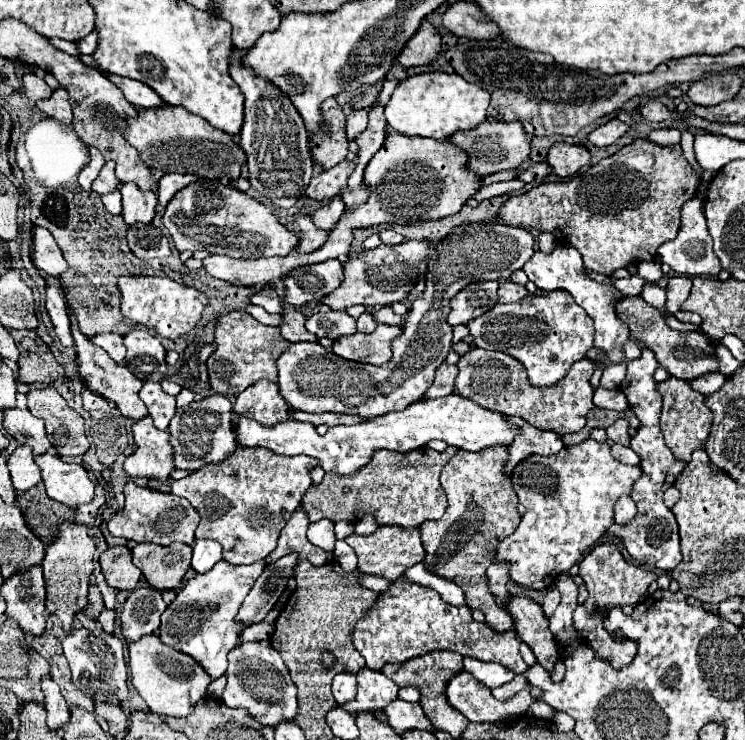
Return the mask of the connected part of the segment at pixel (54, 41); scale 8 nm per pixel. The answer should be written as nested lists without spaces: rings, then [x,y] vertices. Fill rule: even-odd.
[[[48,38],[47,39],[52,45],[54,45],[56,48],[58,48],[59,50],[62,50],[66,53],[68,53],[69,55],[72,56],[79,56],[80,52],[77,48],[77,45],[75,44],[75,42],[71,42],[71,41],[66,41],[60,38]]]

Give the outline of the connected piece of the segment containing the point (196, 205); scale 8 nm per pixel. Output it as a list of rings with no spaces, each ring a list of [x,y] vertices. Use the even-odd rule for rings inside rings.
[[[197,180],[179,190],[163,214],[163,224],[179,252],[207,250],[231,258],[267,258],[285,256],[297,246],[297,236],[277,220],[269,206],[221,180]]]

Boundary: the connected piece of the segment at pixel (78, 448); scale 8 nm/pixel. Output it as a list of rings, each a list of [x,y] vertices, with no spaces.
[[[55,388],[29,390],[27,408],[33,416],[45,420],[47,438],[57,448],[59,456],[83,456],[89,450],[83,418],[67,406],[65,398]]]

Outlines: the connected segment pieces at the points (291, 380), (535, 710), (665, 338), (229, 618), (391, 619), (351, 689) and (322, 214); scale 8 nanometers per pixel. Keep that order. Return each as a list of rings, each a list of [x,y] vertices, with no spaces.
[[[463,224],[453,228],[443,240],[433,244],[433,252],[427,260],[427,288],[421,298],[413,302],[413,308],[407,314],[407,322],[403,334],[393,342],[393,360],[383,366],[363,366],[361,362],[343,360],[335,356],[331,350],[323,348],[319,342],[297,342],[291,344],[281,358],[277,360],[279,368],[279,392],[293,410],[303,412],[345,412],[345,414],[359,414],[365,418],[375,418],[393,410],[403,410],[409,404],[423,398],[425,390],[431,386],[437,366],[445,362],[447,352],[453,346],[453,326],[447,322],[449,302],[457,296],[465,286],[473,280],[507,280],[515,270],[523,268],[527,260],[535,254],[535,238],[527,228],[513,228],[505,224]]]
[[[535,700],[529,710],[531,710],[533,716],[543,718],[543,720],[551,720],[551,718],[555,716],[555,712],[557,712],[557,710],[555,710],[553,706],[549,706],[545,700]]]
[[[627,296],[621,302],[617,302],[617,312],[623,318],[625,324],[629,324],[631,336],[639,338],[647,348],[651,348],[659,360],[661,366],[669,370],[671,376],[681,378],[681,380],[695,380],[703,374],[719,372],[719,360],[715,354],[715,344],[707,338],[707,334],[691,330],[691,332],[677,332],[669,328],[659,314],[657,308],[649,306],[641,296]]]
[[[219,560],[209,572],[195,574],[177,598],[167,606],[161,616],[161,632],[159,638],[167,646],[179,648],[181,652],[193,656],[213,678],[225,674],[227,668],[227,652],[237,646],[239,634],[243,632],[245,624],[237,622],[237,612],[249,594],[253,582],[263,572],[265,560],[257,560],[253,564],[235,566],[225,560]]]
[[[397,578],[391,588],[377,596],[373,608],[355,624],[351,640],[369,668],[381,670],[385,664],[401,664],[409,658],[423,656],[433,650],[455,650],[461,656],[471,656],[483,662],[499,662],[515,674],[527,670],[519,654],[519,640],[513,630],[495,632],[485,622],[475,622],[465,606],[451,606],[441,600],[435,590],[419,584],[409,584]]]
[[[337,674],[333,678],[333,696],[337,704],[347,704],[357,696],[357,680],[353,674]]]
[[[341,198],[331,200],[329,204],[325,204],[323,208],[319,208],[319,210],[313,214],[313,222],[315,222],[315,226],[321,228],[321,230],[331,230],[331,228],[335,228],[335,224],[337,224],[337,220],[343,216],[343,212],[345,212],[343,200],[341,200]]]

